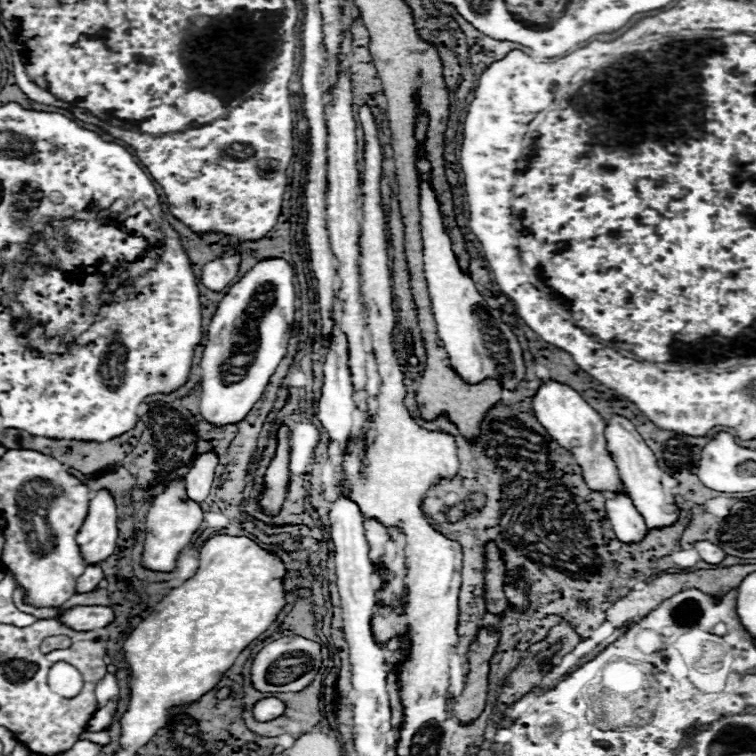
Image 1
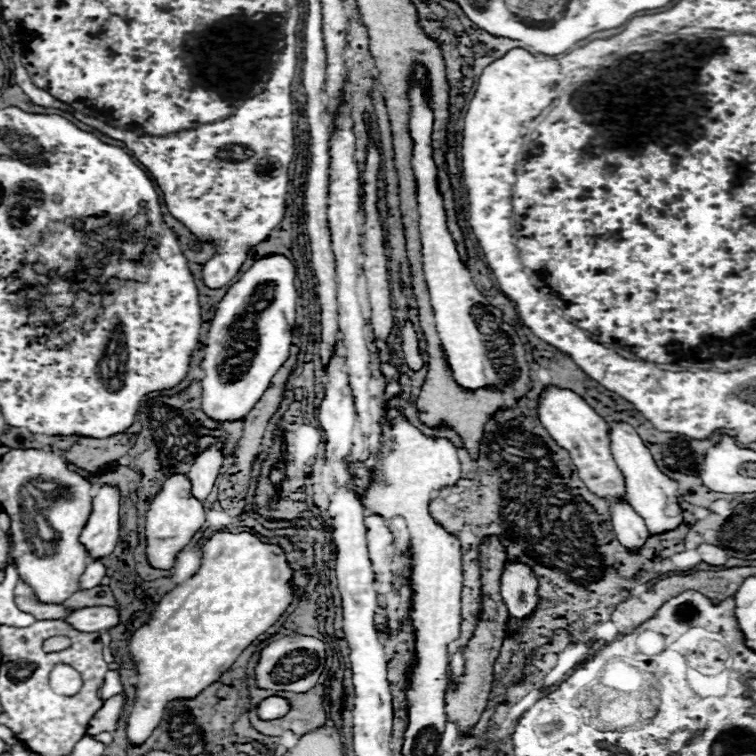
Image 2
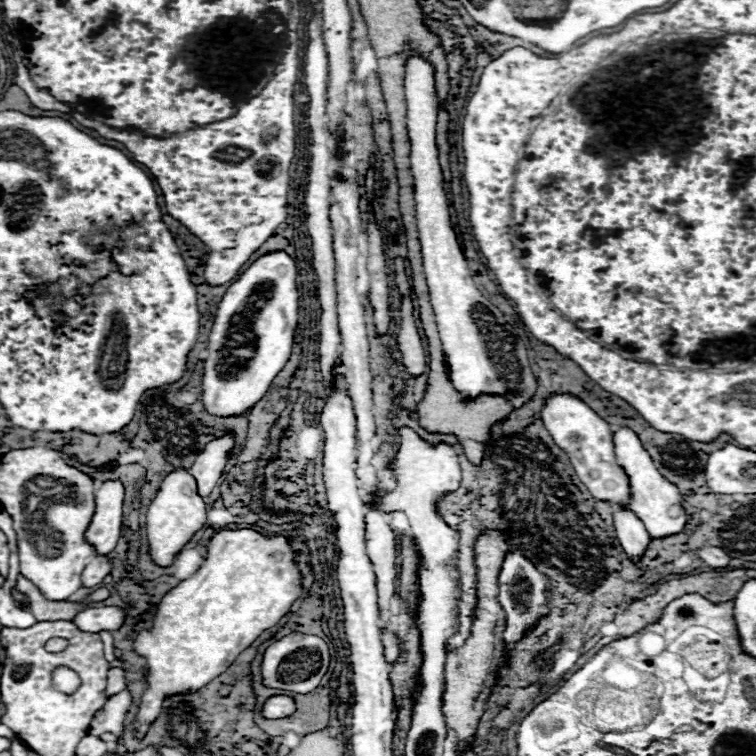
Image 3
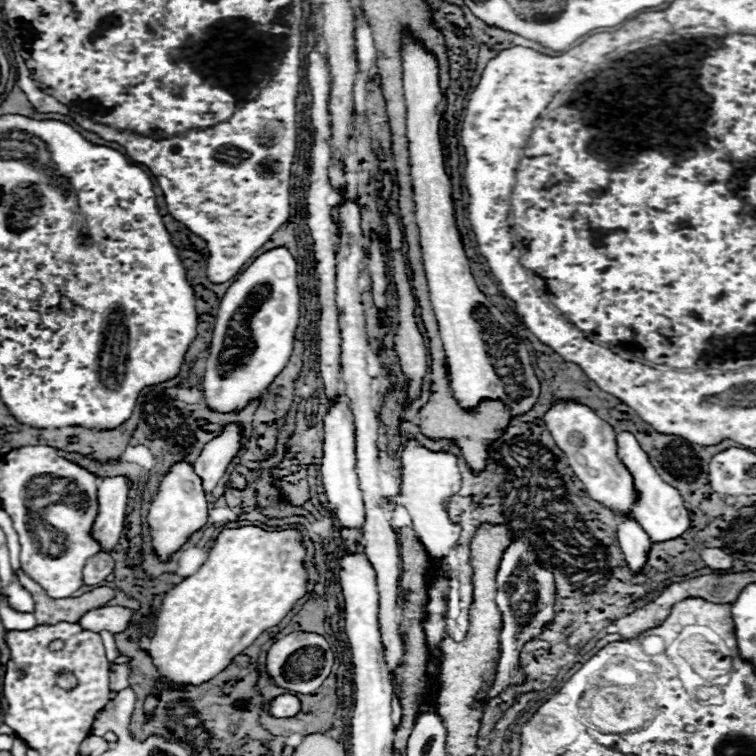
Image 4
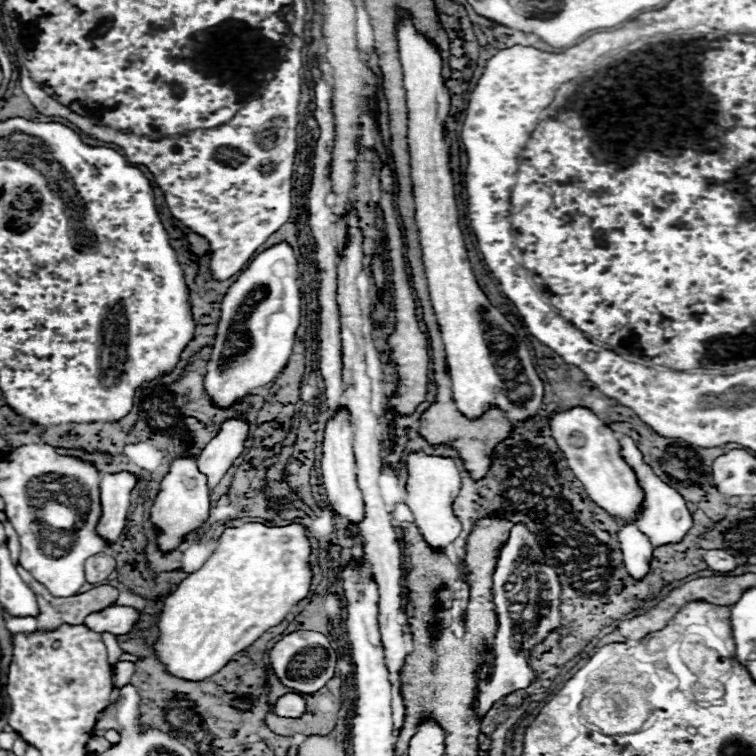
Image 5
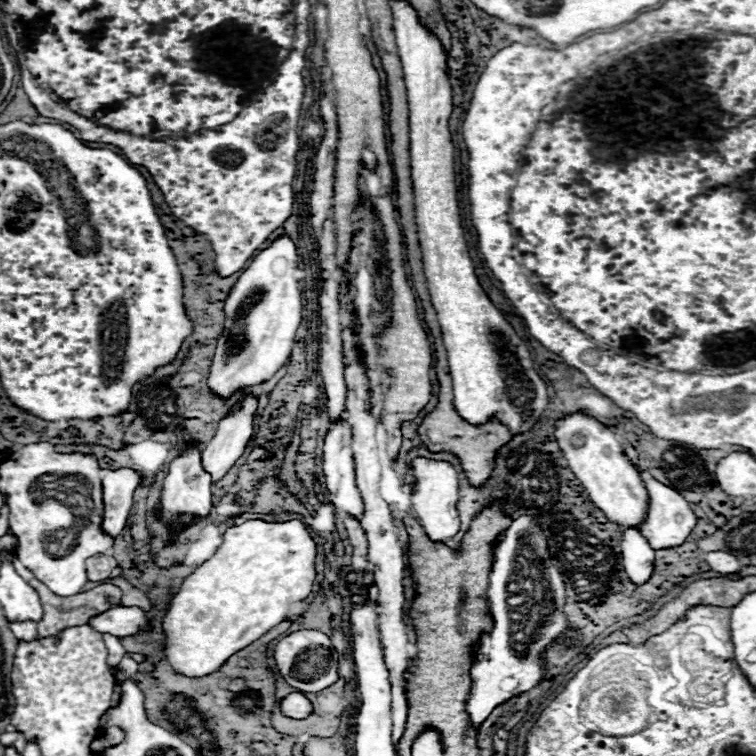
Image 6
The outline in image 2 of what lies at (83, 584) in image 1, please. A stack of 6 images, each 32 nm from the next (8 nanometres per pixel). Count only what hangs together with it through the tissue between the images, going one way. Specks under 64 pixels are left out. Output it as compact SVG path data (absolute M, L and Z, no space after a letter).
M96 560L96 562L88 562L84 574L80 576L80 590L90 590L94 586L98 586L102 582L102 578L106 576L106 570L104 570L104 564L102 560Z

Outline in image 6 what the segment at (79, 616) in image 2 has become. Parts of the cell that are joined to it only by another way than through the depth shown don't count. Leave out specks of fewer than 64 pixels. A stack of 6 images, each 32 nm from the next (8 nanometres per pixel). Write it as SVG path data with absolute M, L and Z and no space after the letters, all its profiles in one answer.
M116 606L116 608L110 608L94 618L90 618L88 622L94 630L98 632L108 632L112 636L132 636L140 630L146 628L146 618L144 618L144 612L140 608L134 608L134 606Z

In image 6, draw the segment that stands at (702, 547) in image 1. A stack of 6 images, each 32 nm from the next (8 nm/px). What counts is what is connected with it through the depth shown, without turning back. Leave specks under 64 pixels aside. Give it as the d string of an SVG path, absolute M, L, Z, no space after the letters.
M708 552L704 554L704 560L708 562L708 566L714 570L714 572L720 572L720 574L734 574L740 570L740 562L736 560L736 556L728 554L728 552Z

